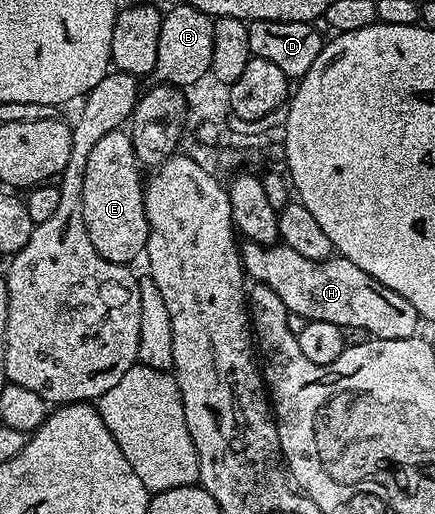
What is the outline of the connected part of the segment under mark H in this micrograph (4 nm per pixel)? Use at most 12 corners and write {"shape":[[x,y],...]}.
{"shape":[[280,244],[240,247],[242,267],[289,312],[418,333],[399,292],[334,256],[316,262]]}

